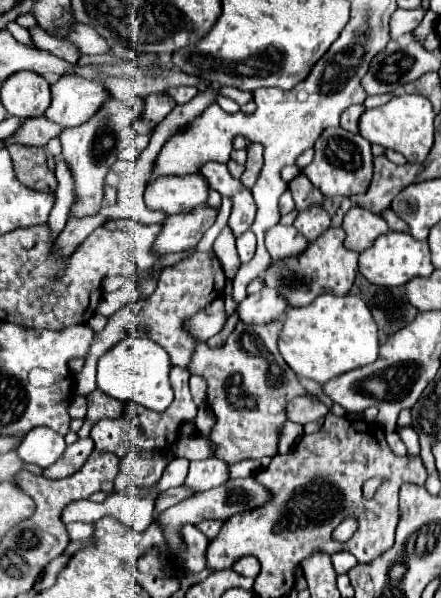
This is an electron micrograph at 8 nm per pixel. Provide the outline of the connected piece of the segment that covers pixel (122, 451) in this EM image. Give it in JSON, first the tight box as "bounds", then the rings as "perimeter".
{"bounds":[90,366,196,458],"perimeter":[[[176,366],[170,370],[170,382],[172,382],[172,390],[174,390],[174,402],[164,412],[146,410],[144,406],[138,406],[136,402],[128,402],[122,418],[116,418],[116,420],[104,418],[102,422],[96,422],[92,426],[92,434],[90,434],[92,440],[94,440],[96,450],[112,452],[118,458],[124,458],[132,450],[160,452],[160,450],[170,448],[178,440],[180,426],[196,416],[196,404],[192,402],[192,396],[190,396],[190,390],[188,390],[188,378],[190,378],[190,374],[186,370],[176,370]]]}

